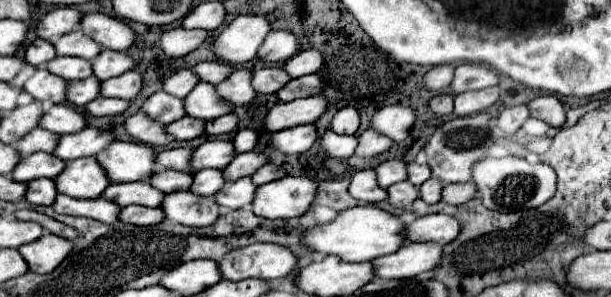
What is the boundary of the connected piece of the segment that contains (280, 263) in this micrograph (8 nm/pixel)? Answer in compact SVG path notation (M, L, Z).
M250 244L246 248L232 250L220 262L222 280L244 280L244 278L284 278L294 270L298 258L284 246L278 244Z

